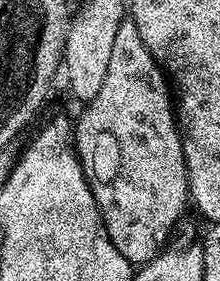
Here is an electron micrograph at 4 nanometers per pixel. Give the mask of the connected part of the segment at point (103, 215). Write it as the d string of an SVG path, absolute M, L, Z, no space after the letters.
M131 17L118 25L106 81L83 110L74 123L74 150L94 193L104 231L126 261L149 263L169 242L168 230L189 206L190 196L170 83L138 37Z

